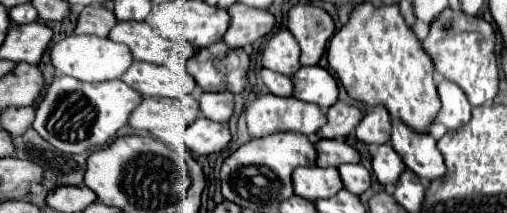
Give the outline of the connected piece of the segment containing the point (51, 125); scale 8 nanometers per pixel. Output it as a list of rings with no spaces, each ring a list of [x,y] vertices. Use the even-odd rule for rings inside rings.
[[[56,77],[44,99],[38,103],[32,127],[56,149],[64,153],[84,153],[112,143],[118,129],[128,123],[130,113],[142,103],[142,99],[144,97],[136,89],[130,89],[130,85],[118,79],[88,83],[74,77]]]

